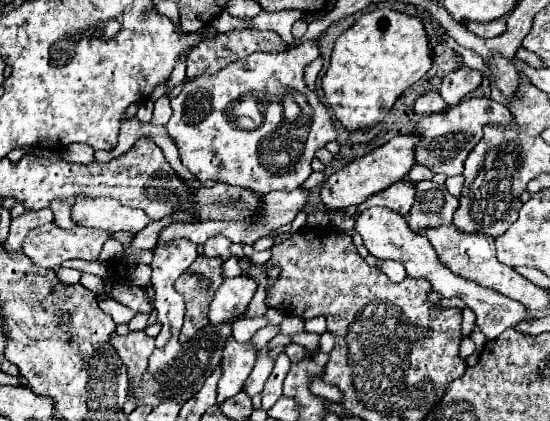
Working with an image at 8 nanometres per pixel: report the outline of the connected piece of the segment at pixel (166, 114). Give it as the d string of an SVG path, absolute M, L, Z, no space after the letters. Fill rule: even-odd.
M164 93L156 105L154 105L154 117L152 117L152 123L154 125L166 125L172 117L172 107L170 107L170 97L168 93Z

